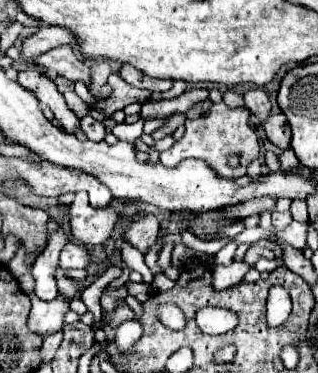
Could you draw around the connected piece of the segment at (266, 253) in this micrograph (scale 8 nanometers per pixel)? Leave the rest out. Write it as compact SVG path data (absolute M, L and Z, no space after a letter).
M252 245L250 247L250 251L244 255L244 263L248 263L248 265L256 265L256 261L258 259L262 259L262 257L266 257L266 259L274 259L274 253L270 251L270 249L266 249L266 247L260 247L260 245Z

